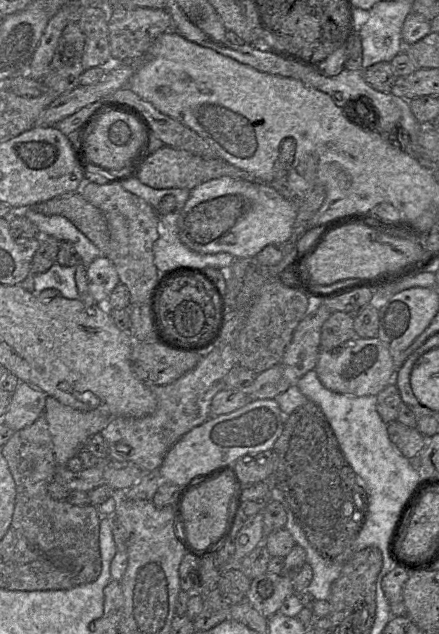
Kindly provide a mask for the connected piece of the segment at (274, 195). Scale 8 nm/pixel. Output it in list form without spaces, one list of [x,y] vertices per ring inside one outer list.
[[[221,177],[191,190],[177,226],[181,242],[200,254],[229,253],[235,258],[254,258],[270,244],[284,244],[293,233],[299,208],[269,185]]]

